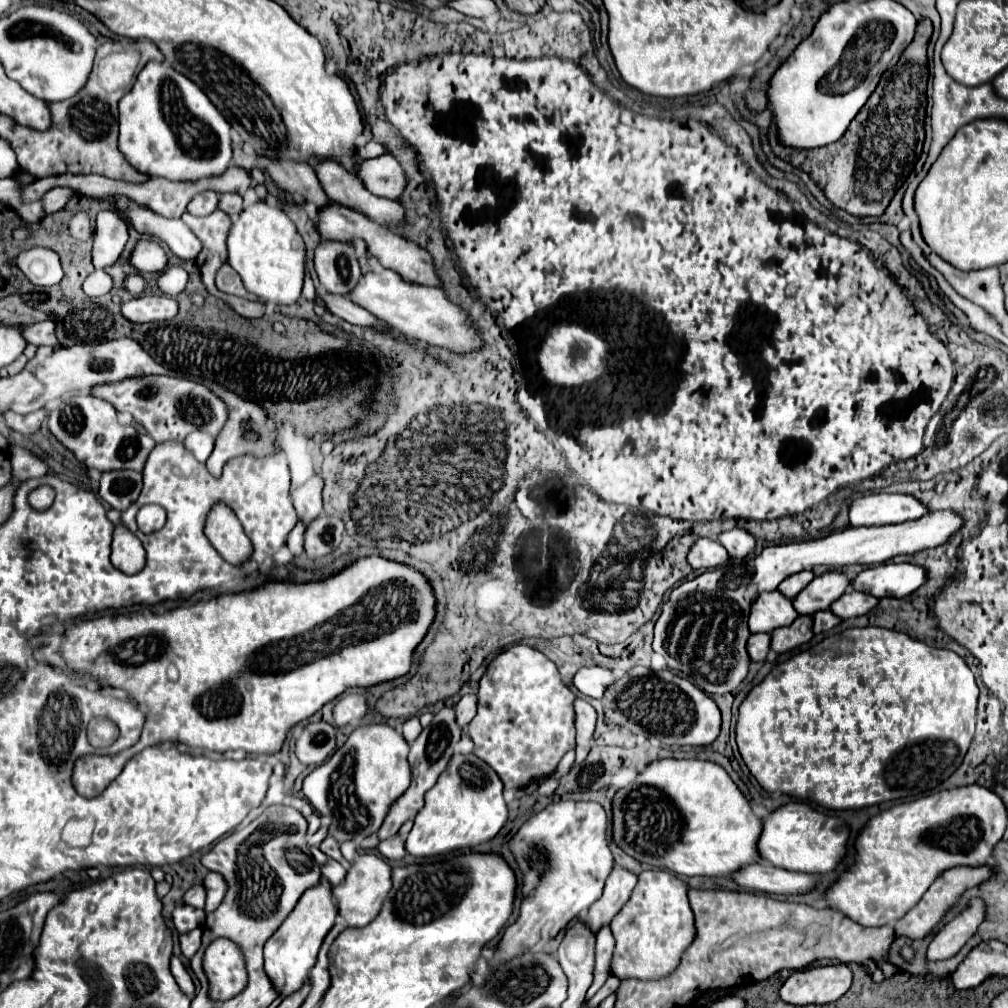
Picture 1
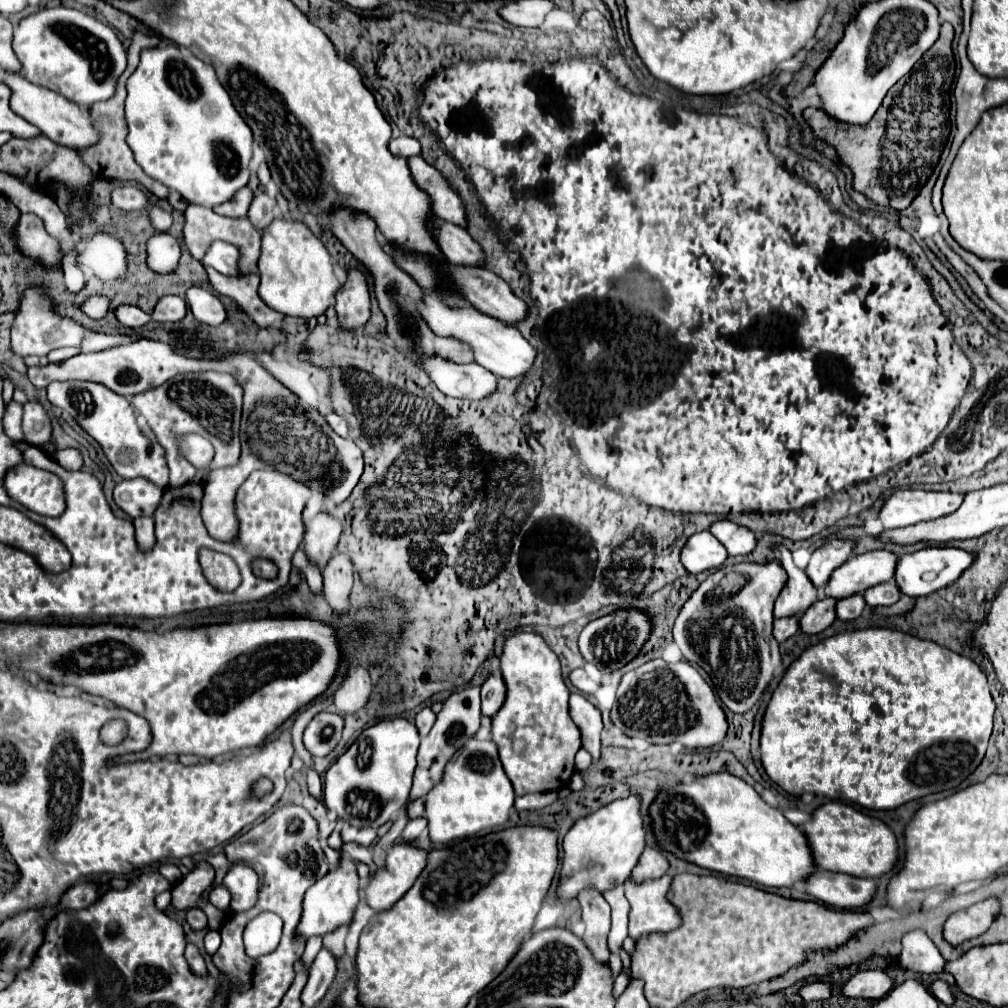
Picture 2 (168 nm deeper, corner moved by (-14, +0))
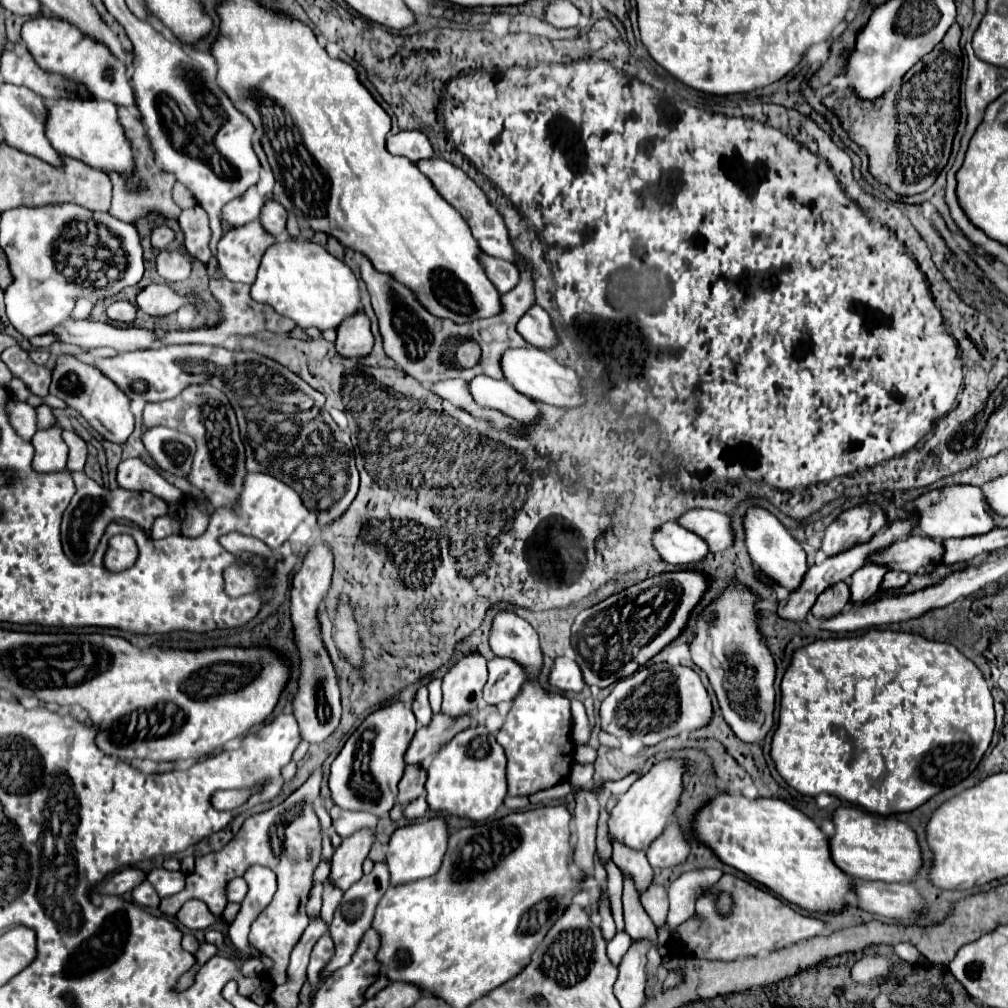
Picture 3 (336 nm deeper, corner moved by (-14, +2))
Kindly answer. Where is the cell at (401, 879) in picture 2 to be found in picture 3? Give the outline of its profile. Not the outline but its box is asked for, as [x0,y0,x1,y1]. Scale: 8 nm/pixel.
[386,818,448,886]

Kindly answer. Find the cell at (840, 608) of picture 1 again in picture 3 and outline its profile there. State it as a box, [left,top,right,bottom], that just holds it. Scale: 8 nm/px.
[880,570,910,592]

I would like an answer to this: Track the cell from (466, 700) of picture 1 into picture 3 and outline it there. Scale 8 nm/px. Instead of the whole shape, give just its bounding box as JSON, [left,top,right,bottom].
[484,658,526,706]

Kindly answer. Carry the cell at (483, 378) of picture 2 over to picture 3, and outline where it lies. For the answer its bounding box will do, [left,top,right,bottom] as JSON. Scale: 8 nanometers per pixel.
[468,376,538,422]

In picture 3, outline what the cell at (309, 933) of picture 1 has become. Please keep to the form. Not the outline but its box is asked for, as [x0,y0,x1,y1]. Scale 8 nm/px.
[328,830,372,892]

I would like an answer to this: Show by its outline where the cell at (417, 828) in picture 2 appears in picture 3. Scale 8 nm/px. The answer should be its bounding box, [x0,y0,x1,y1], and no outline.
[404,796,428,822]

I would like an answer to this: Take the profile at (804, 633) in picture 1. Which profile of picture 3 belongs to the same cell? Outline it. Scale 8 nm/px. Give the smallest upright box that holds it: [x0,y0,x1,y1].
[812,582,848,618]

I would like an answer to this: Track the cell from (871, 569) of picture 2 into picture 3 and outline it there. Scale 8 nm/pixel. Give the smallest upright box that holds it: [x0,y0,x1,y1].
[866,536,942,574]

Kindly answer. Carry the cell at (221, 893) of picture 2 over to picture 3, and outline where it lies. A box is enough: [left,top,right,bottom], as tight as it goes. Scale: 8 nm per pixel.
[226,878,246,902]

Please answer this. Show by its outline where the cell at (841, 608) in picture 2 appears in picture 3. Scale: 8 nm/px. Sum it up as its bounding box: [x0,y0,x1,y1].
[850,564,888,604]

